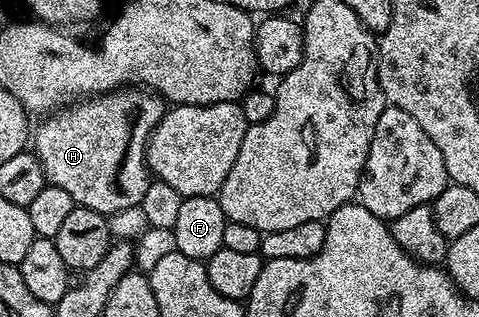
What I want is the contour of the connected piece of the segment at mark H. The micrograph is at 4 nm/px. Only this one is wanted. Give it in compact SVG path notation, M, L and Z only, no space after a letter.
M126 86L117 89L116 92L102 92L100 96L91 96L82 98L60 110L54 111L52 114L46 115L45 120L41 125L36 125L35 131L31 136L31 151L37 157L37 161L43 166L45 171L45 178L48 183L59 186L67 194L71 194L74 203L83 208L95 210L96 213L103 213L106 216L112 216L120 211L129 209L129 207L139 206L146 190L148 190L151 181L151 173L147 163L147 149L149 147L149 137L153 135L153 130L157 123L160 122L162 116L167 111L166 105L163 103L160 96L148 91L142 90L137 86Z

